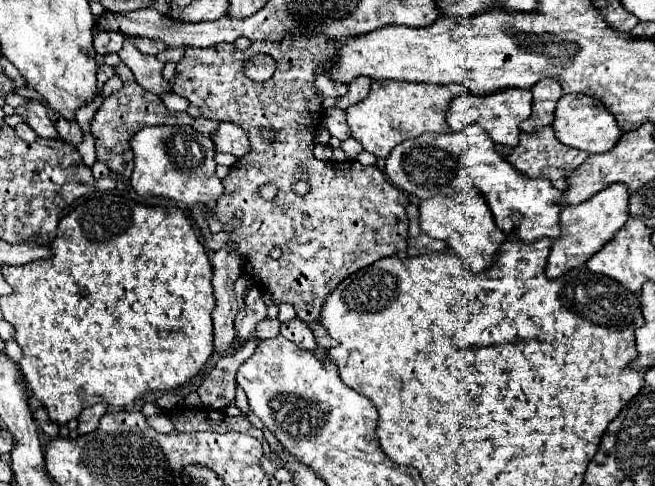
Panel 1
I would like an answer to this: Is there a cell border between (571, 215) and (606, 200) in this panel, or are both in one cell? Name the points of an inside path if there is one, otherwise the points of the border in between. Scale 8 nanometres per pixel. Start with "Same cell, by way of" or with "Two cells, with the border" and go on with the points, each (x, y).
Same cell, by way of (595, 202)

